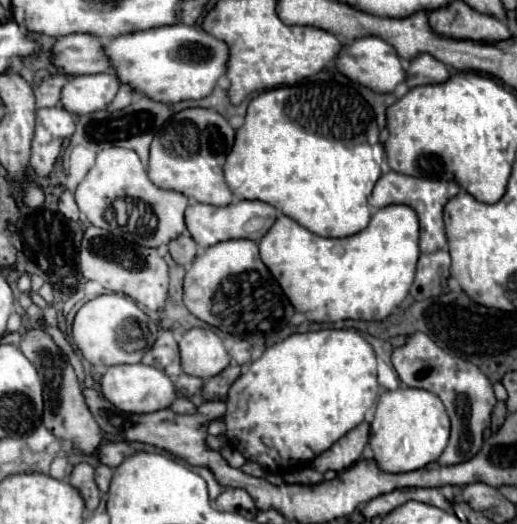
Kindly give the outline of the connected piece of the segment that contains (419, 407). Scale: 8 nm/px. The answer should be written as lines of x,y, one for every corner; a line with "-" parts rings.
399,387
379,397
375,419
371,423
369,445
377,465
387,473
405,473
421,469
439,459
449,441
449,417
441,399
425,389

